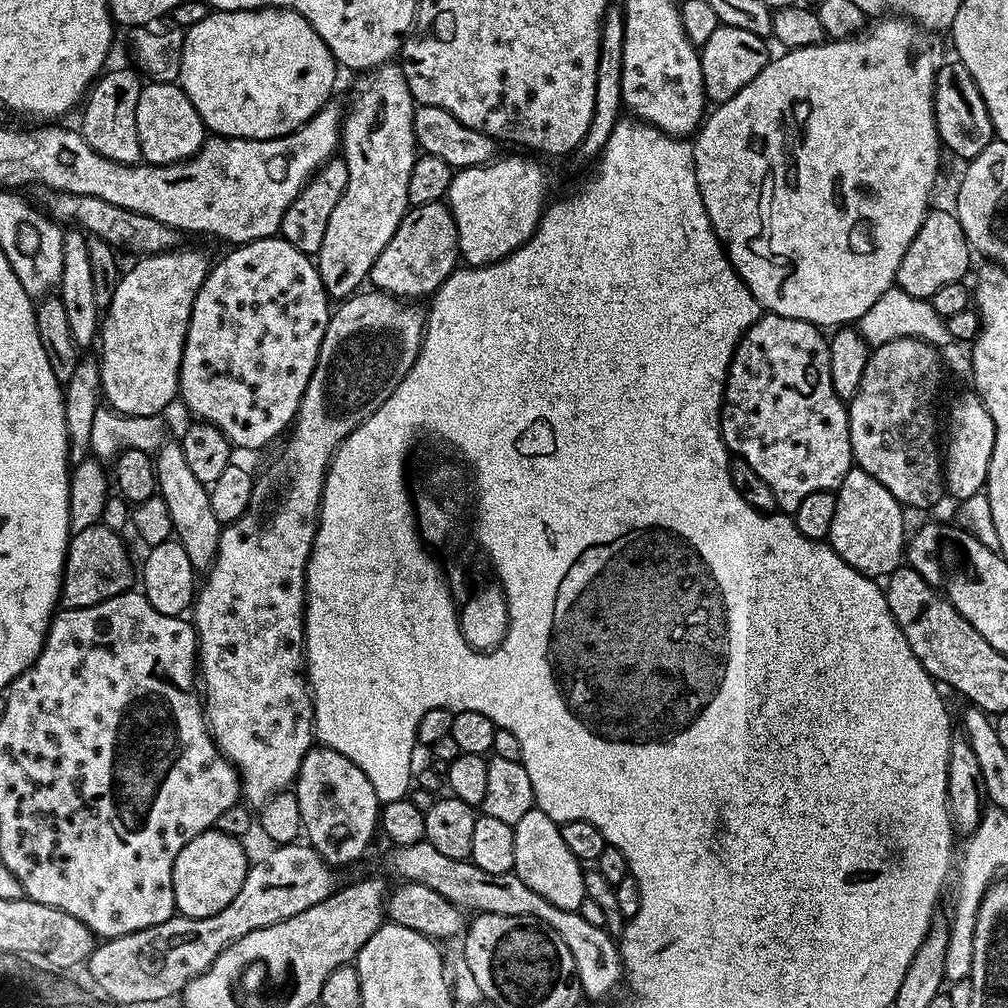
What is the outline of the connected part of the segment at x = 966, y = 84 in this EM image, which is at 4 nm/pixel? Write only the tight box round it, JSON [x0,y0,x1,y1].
[934,62,994,162]

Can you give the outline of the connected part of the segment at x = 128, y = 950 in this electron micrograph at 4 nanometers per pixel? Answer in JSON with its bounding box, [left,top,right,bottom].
[87,842,338,1006]

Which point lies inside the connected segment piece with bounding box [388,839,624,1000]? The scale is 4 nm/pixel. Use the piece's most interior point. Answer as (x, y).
(599, 968)

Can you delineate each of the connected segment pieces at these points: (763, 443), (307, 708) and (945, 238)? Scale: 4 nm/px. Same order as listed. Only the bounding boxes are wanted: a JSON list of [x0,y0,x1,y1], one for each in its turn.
[[720,312,854,514],[190,290,426,806],[895,207,974,300]]

